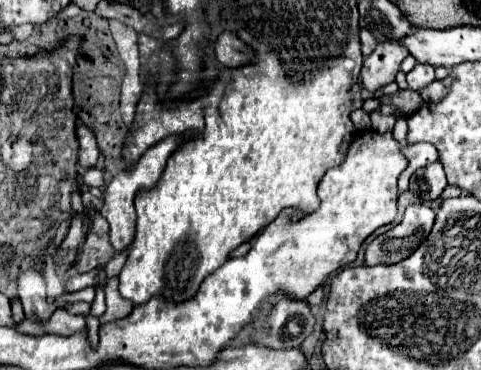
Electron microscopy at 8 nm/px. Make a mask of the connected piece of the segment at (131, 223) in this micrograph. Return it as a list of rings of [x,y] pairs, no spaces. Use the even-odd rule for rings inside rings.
[[[171,136],[171,138],[165,138],[161,140],[159,144],[155,144],[153,148],[149,148],[141,158],[139,162],[135,164],[135,168],[127,168],[127,170],[121,170],[107,186],[105,190],[105,204],[101,208],[101,216],[107,218],[109,226],[111,226],[111,232],[109,232],[109,238],[111,238],[111,246],[115,248],[115,252],[123,252],[131,246],[133,238],[135,238],[135,206],[133,206],[133,198],[139,190],[147,190],[151,186],[155,186],[155,182],[159,180],[163,168],[165,168],[165,162],[167,158],[171,156],[171,152],[181,144],[179,136]]]

